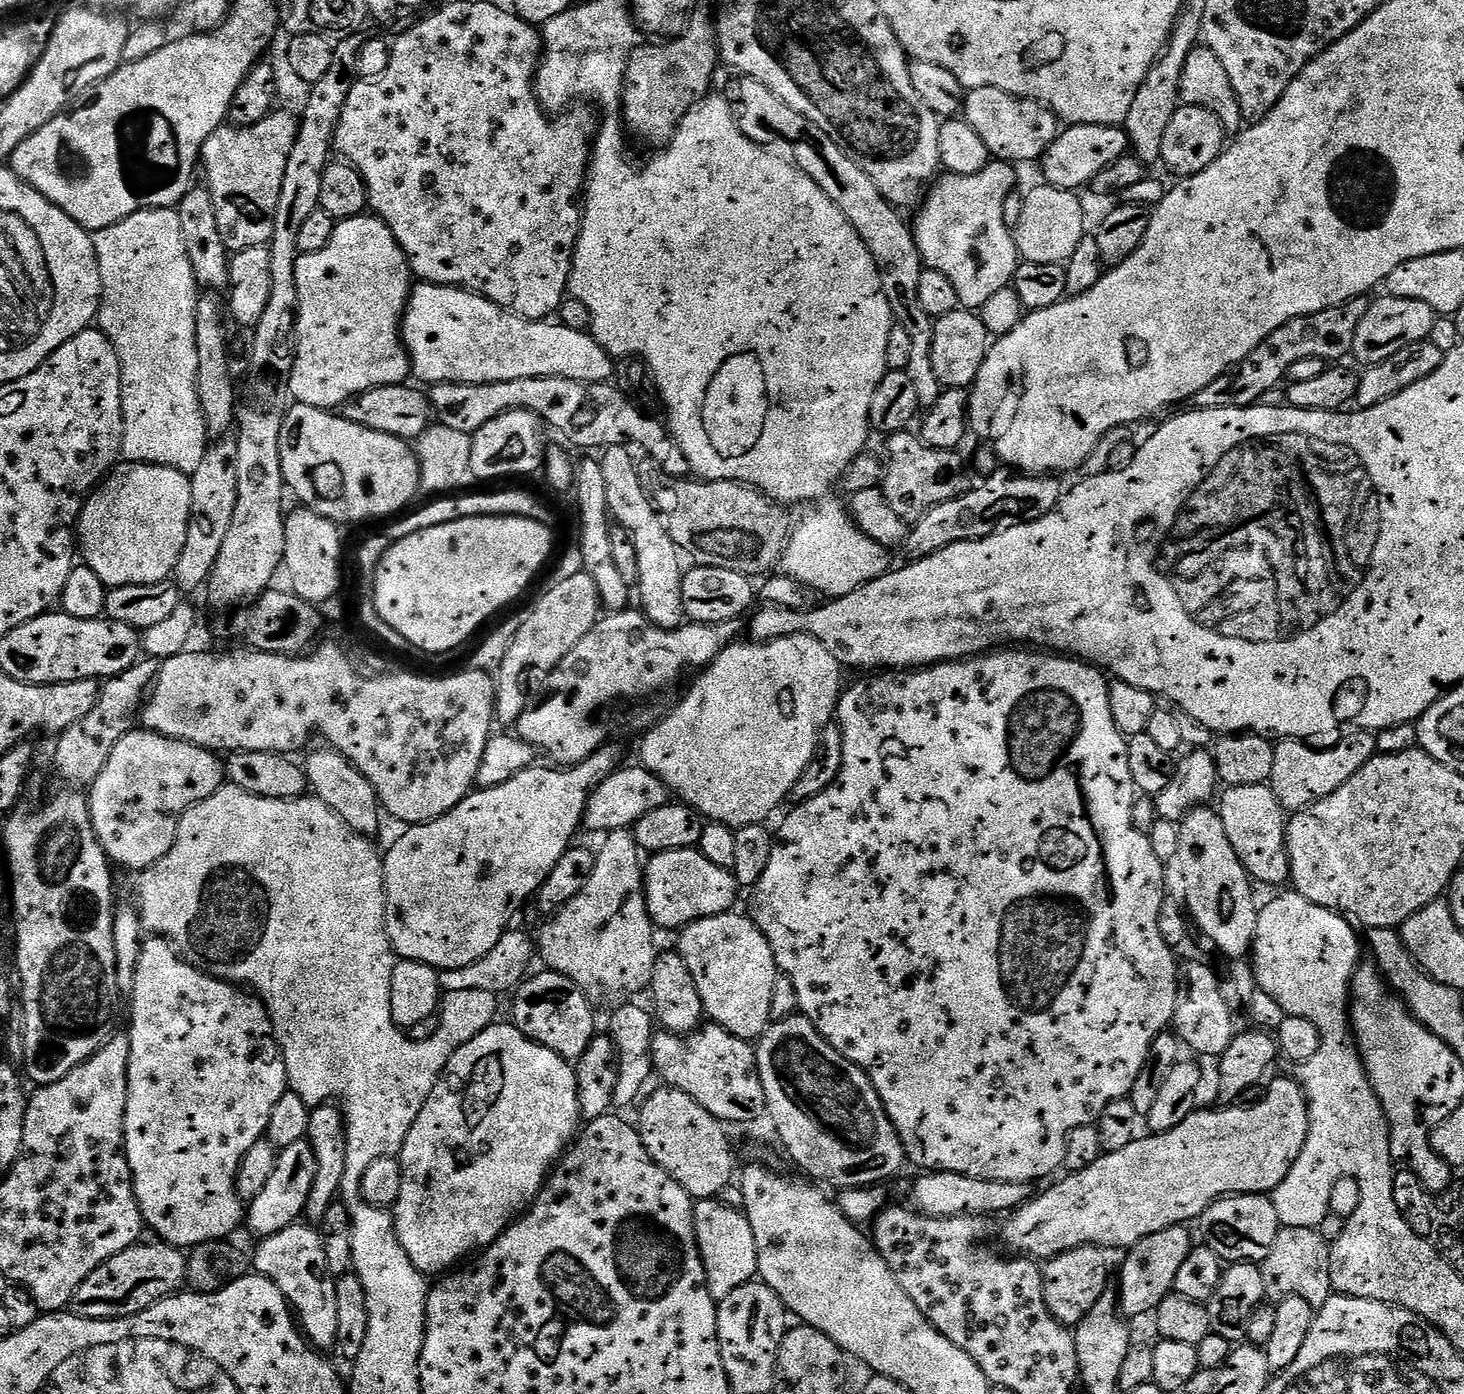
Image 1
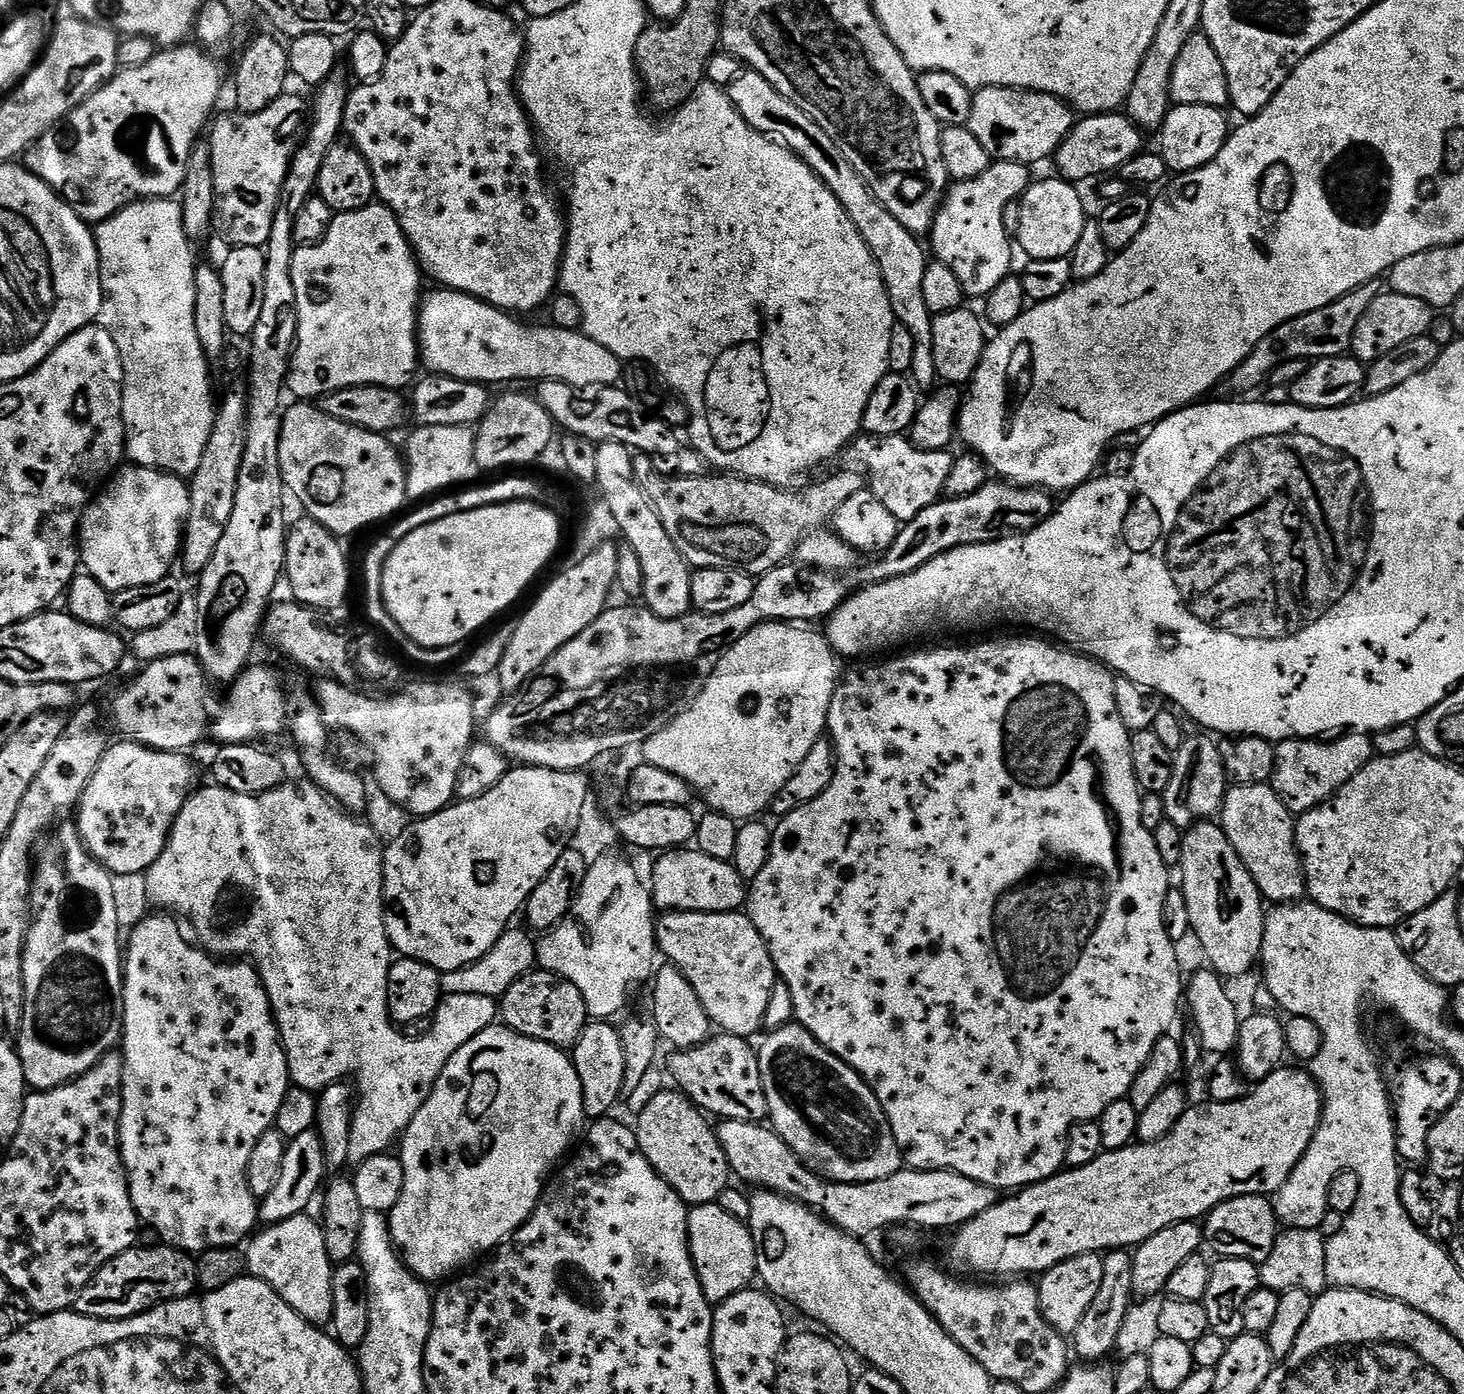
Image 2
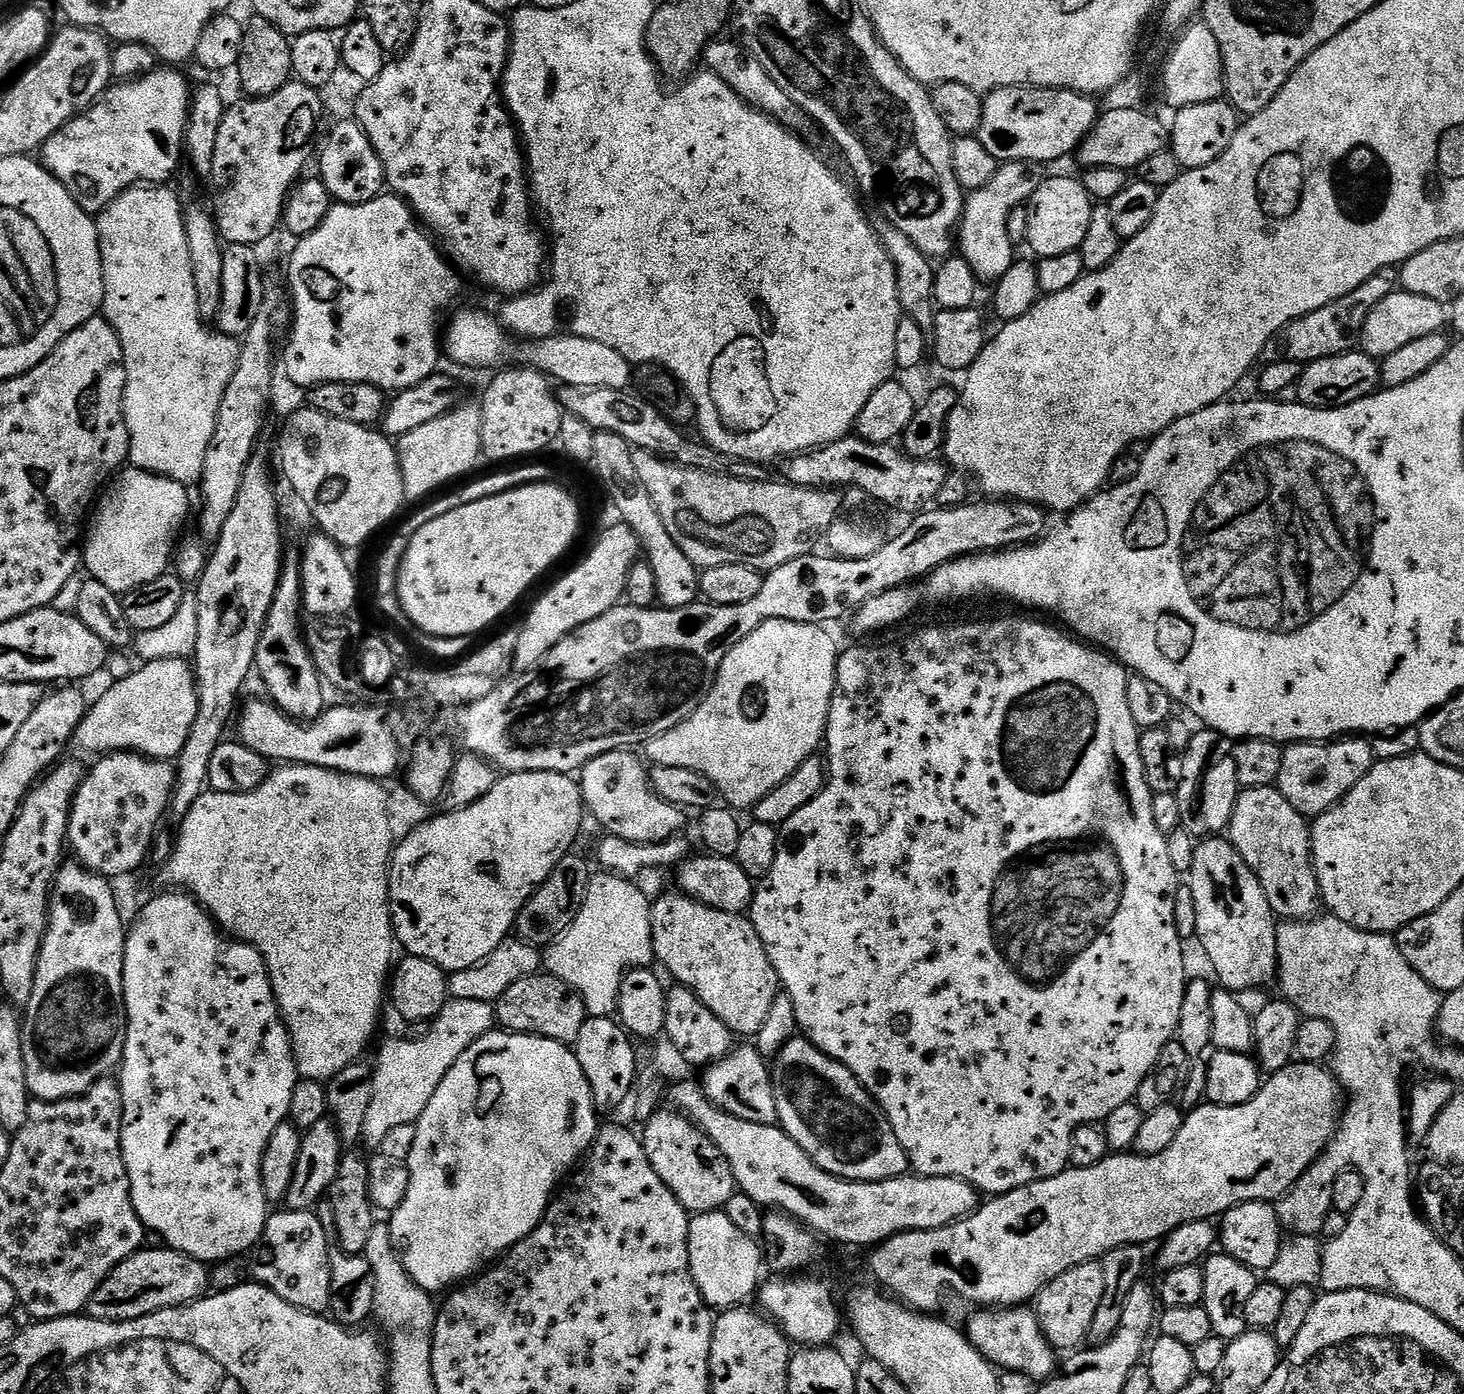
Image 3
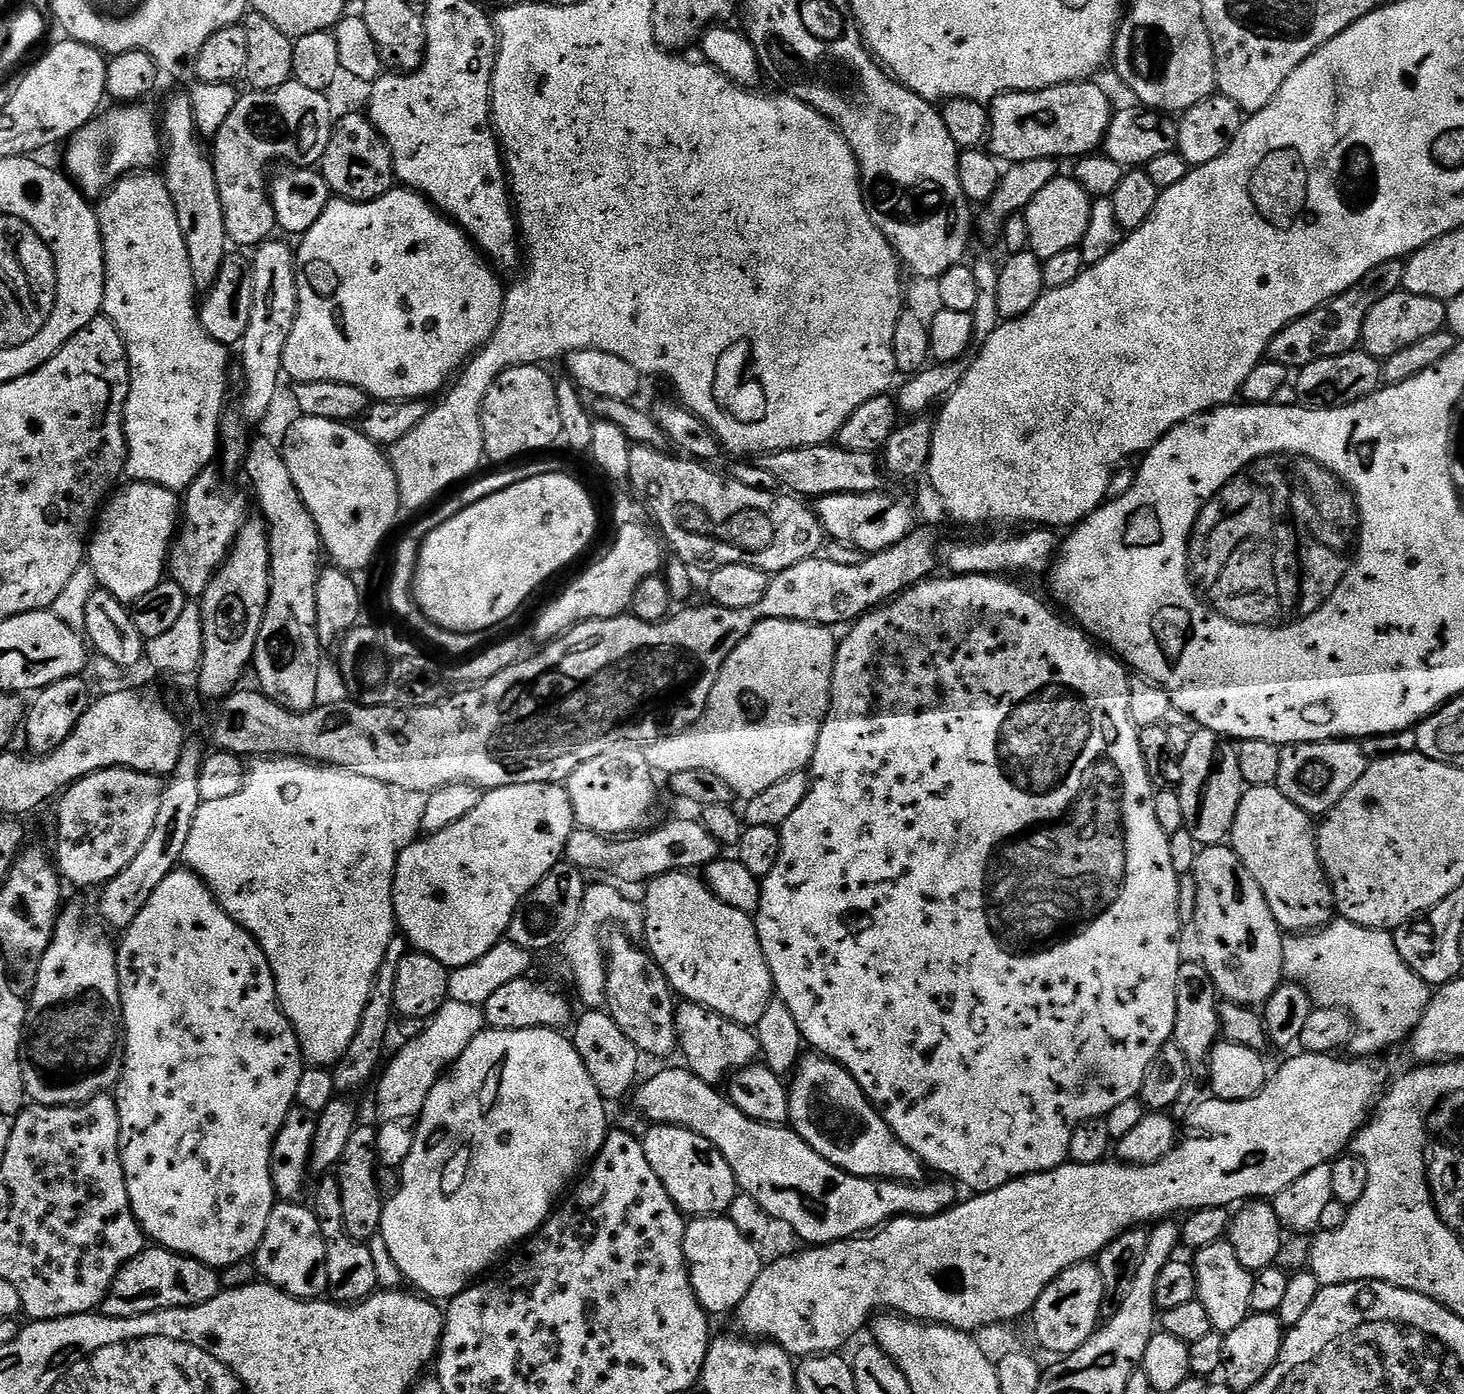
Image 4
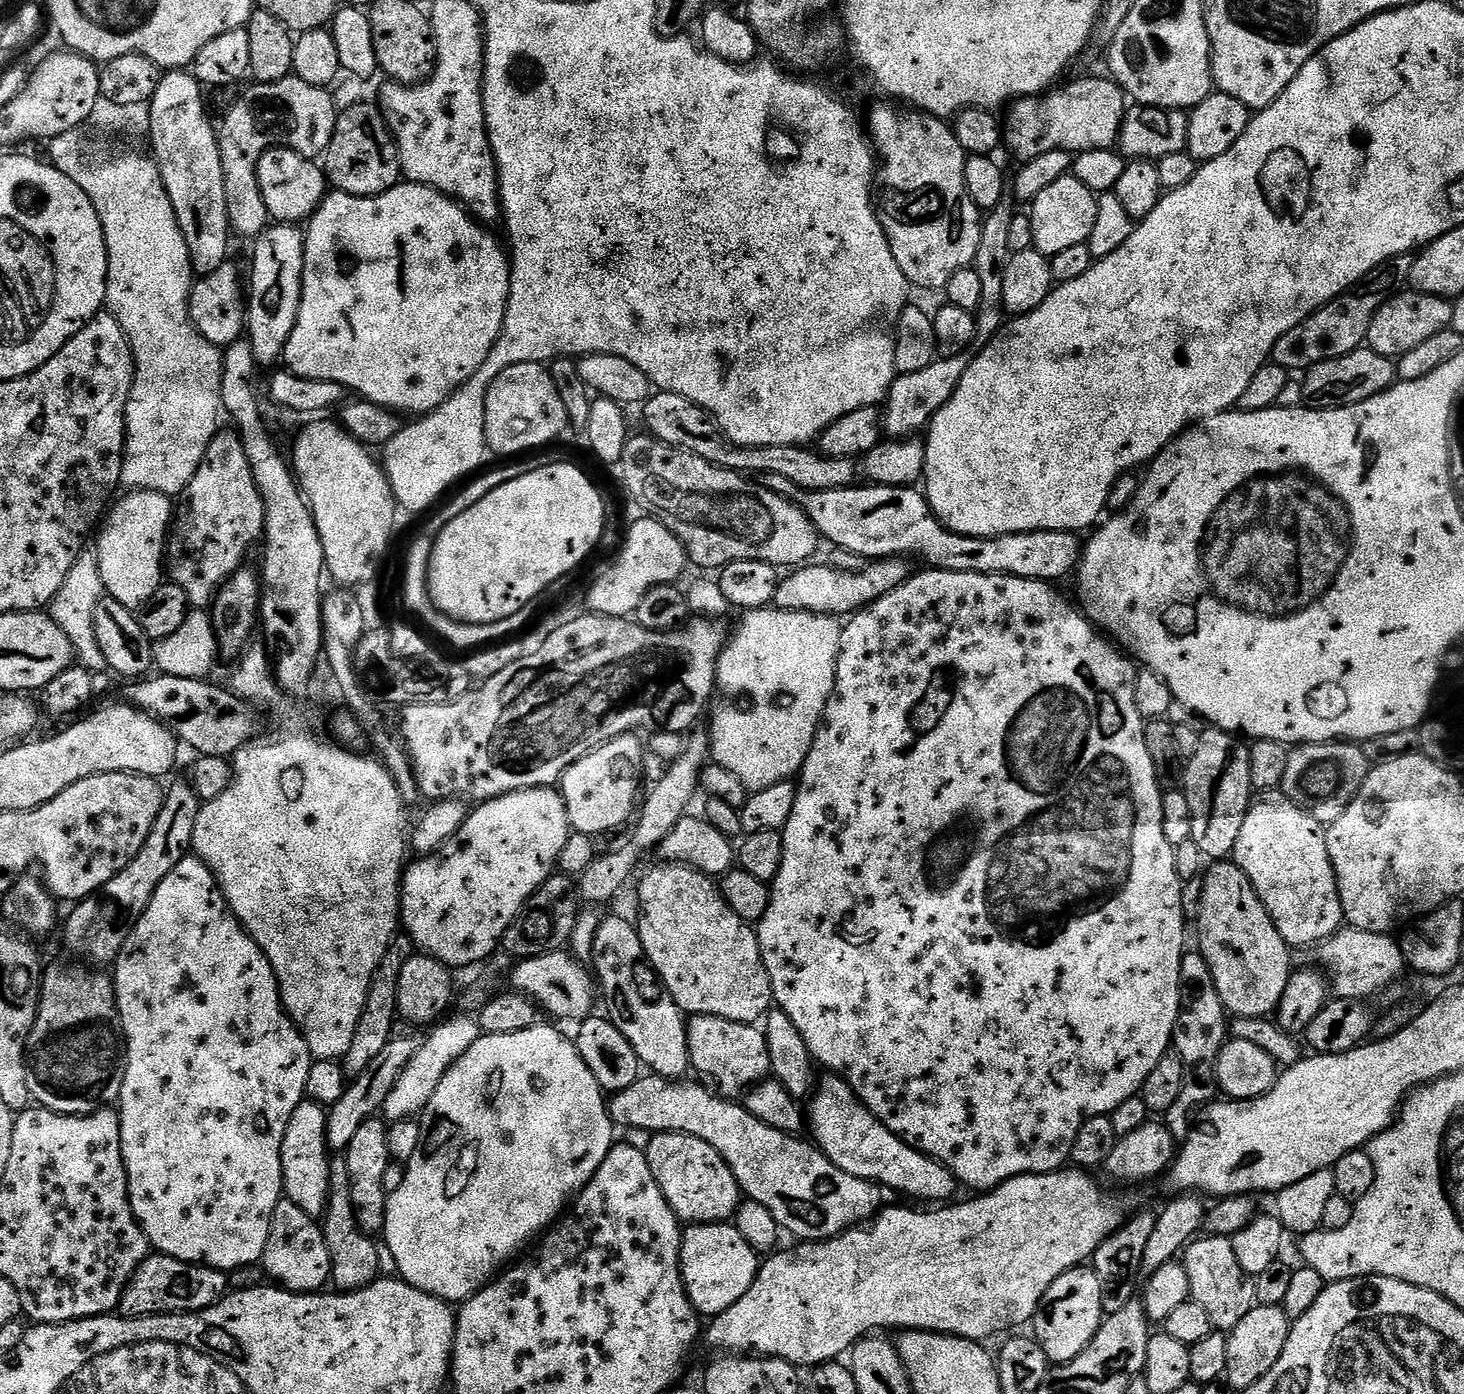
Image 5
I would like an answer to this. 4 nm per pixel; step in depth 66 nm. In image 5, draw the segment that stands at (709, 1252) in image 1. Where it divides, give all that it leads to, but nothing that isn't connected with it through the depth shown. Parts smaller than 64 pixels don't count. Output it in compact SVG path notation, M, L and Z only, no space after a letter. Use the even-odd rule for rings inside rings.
M735 1223L693 1224L680 1237L680 1277L692 1307L704 1318L720 1316L754 1286L762 1260L742 1238Z

